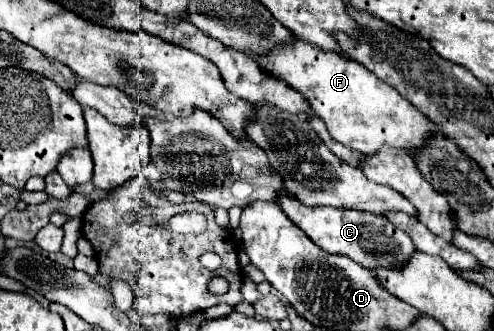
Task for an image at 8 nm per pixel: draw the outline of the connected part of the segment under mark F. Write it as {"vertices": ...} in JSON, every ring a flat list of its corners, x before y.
{"vertices":[[296,40,292,46,280,46,276,54,258,58,258,62,266,72,288,82,294,90,308,98,312,112,326,122,334,140,358,150,364,156,376,154,382,146,392,146,396,150,414,154,438,132,438,126,416,110,404,96,348,56,324,52]]}

